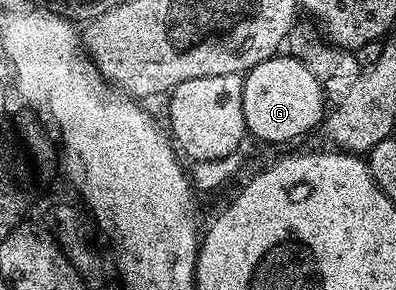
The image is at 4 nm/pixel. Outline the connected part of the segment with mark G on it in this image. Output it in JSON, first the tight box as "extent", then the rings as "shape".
{"extent":[242,54,325,144],"shape":[[[280,54],[250,68],[243,76],[242,106],[248,133],[267,144],[287,144],[310,128],[318,129],[325,119],[325,95],[317,78],[295,56]]]}

